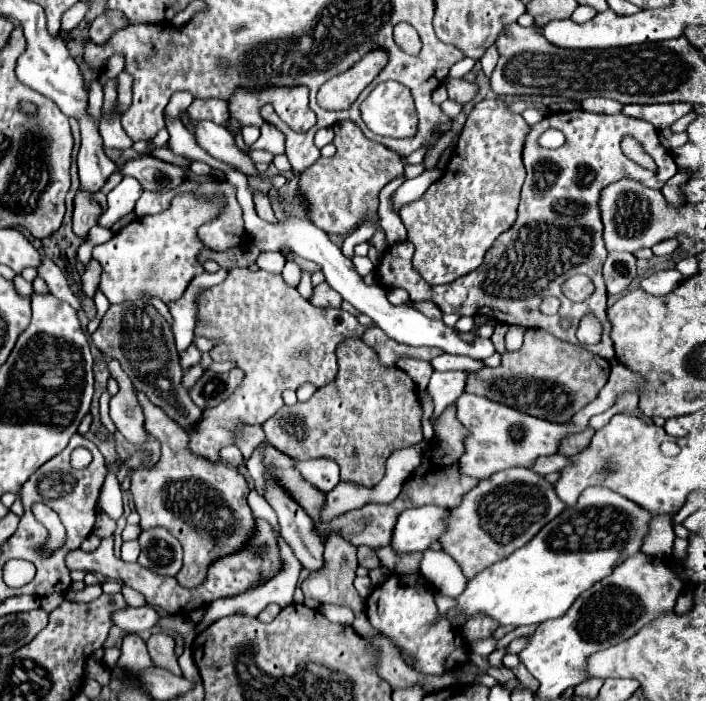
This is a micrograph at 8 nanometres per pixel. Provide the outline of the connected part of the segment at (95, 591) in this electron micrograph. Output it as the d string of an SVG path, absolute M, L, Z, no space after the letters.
M88 585L82 591L68 591L68 595L70 595L72 601L88 603L88 601L92 601L92 599L96 599L96 597L102 595L102 585Z

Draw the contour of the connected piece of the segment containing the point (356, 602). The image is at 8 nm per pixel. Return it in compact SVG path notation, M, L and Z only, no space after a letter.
M332 533L326 541L326 551L324 551L324 569L316 571L316 573L310 573L310 577L306 581L302 581L302 591L304 591L304 597L310 597L310 599L316 599L320 603L338 603L338 605L346 605L346 607L352 607L356 611L356 615L360 611L364 611L366 607L366 601L358 595L358 591L354 589L354 571L358 567L356 563L356 547L346 541L340 533Z

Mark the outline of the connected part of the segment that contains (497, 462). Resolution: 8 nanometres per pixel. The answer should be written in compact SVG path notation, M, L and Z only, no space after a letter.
M614 363L610 381L604 385L600 395L590 401L584 409L580 409L568 423L552 423L546 419L538 419L526 413L520 413L518 409L488 401L486 397L470 395L464 393L458 401L458 421L470 429L470 437L466 439L466 455L464 455L464 465L462 473L476 477L476 479L488 479L496 471L510 469L510 467L532 467L532 463L542 457L542 455L552 455L558 451L558 445L564 437L572 433L580 433L588 427L590 417L604 413L606 409L612 407L614 399L624 391L640 391L640 377L632 373L630 369L624 369L624 365Z

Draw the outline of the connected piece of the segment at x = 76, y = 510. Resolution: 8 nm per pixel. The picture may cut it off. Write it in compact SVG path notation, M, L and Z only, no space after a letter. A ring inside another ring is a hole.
M80 433L72 435L68 447L66 447L62 453L58 453L56 457L52 457L48 463L44 463L44 465L24 483L24 487L22 487L22 491L20 491L20 497L22 497L22 503L24 503L24 515L20 517L20 525L18 525L20 533L16 533L16 537L28 537L28 541L32 541L32 545L44 545L44 543L48 541L48 529L42 527L42 525L34 519L34 515L32 515L32 511L30 511L30 509L32 509L32 503L38 503L38 501L40 501L40 503L52 507L52 509L58 513L58 517L60 517L60 521L62 521L62 525L64 525L64 529L66 529L66 541L64 541L66 547L64 547L64 553L66 553L68 549L80 547L80 543L82 543L82 541L92 533L92 529L94 529L94 521L96 521L96 501L98 501L100 487L102 487L106 475L108 475L108 469L106 469L106 465L104 465L104 457L102 457L102 453L98 451L98 447L96 447L90 439L82 437ZM76 447L86 447L86 449L90 449L92 455L94 455L94 461L92 461L90 467L86 467L84 471L76 471L76 469L70 467L70 453L72 453Z

